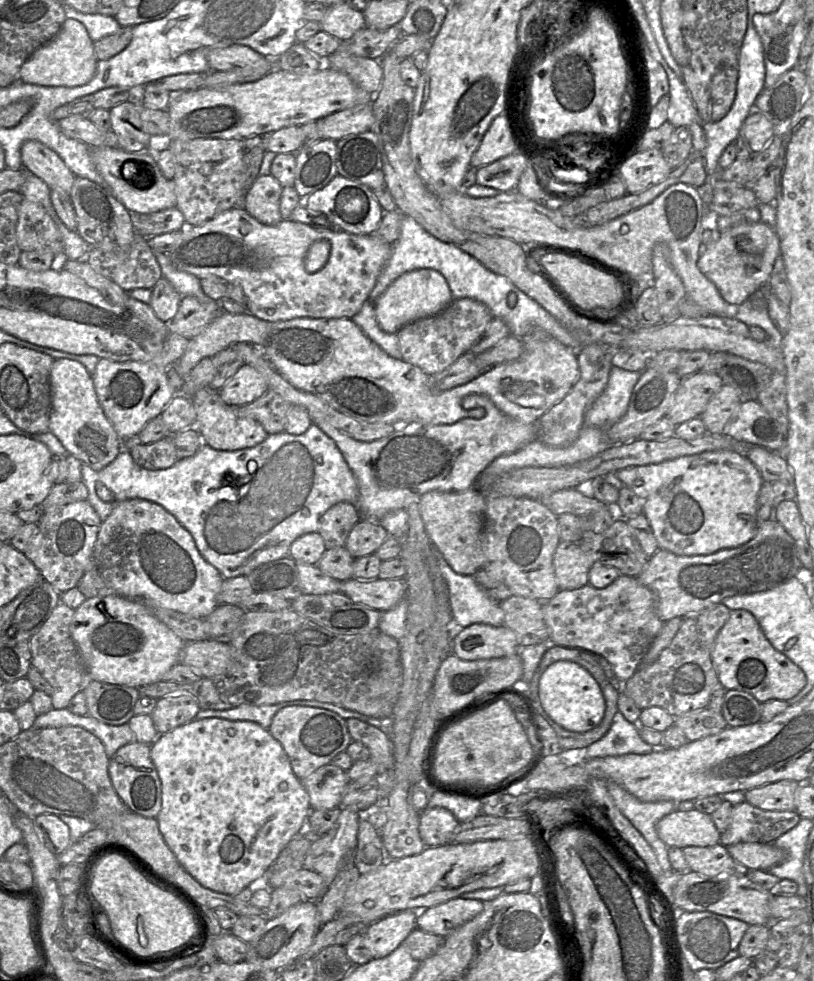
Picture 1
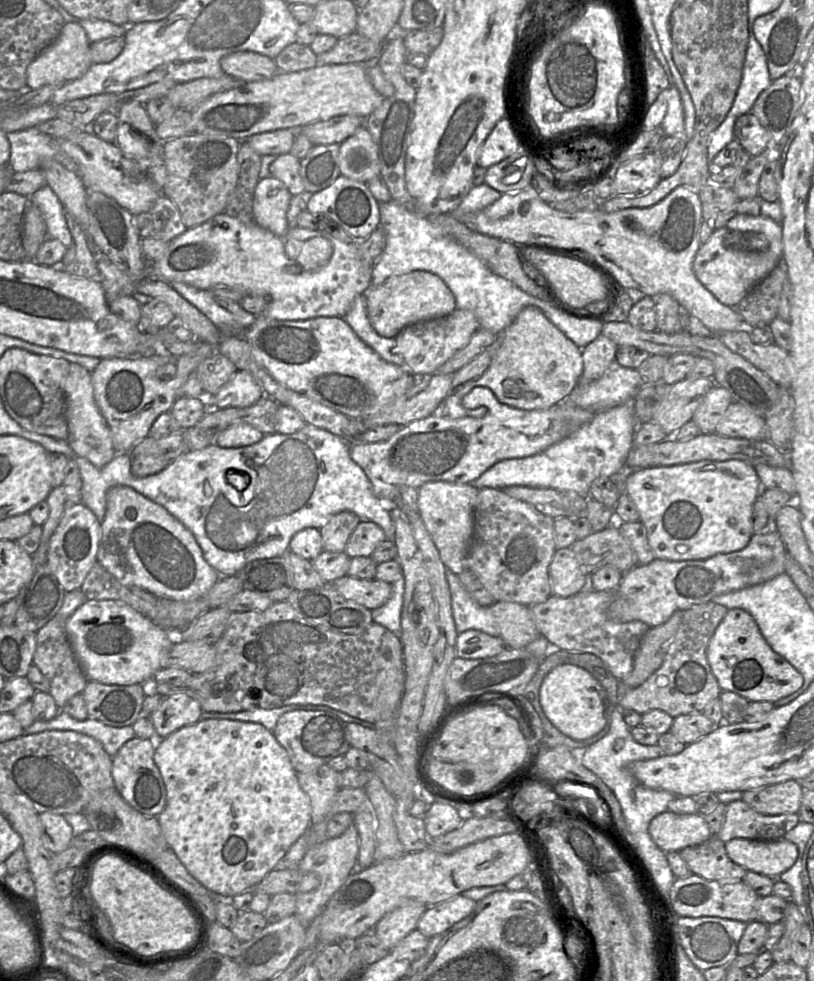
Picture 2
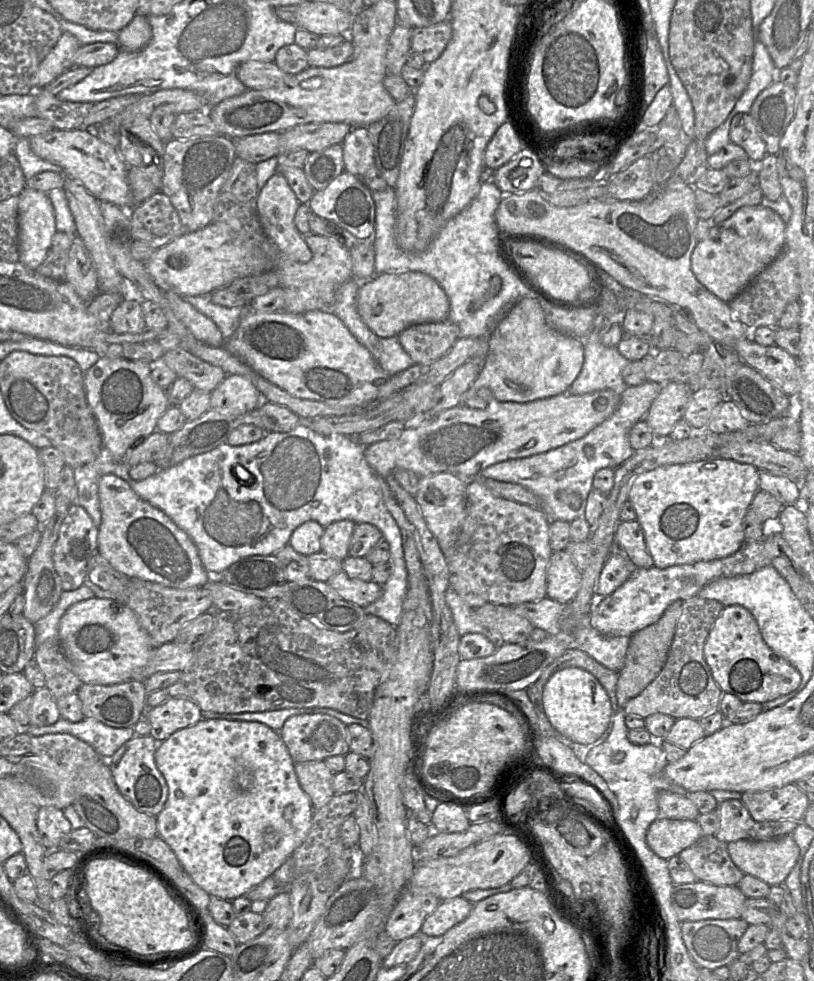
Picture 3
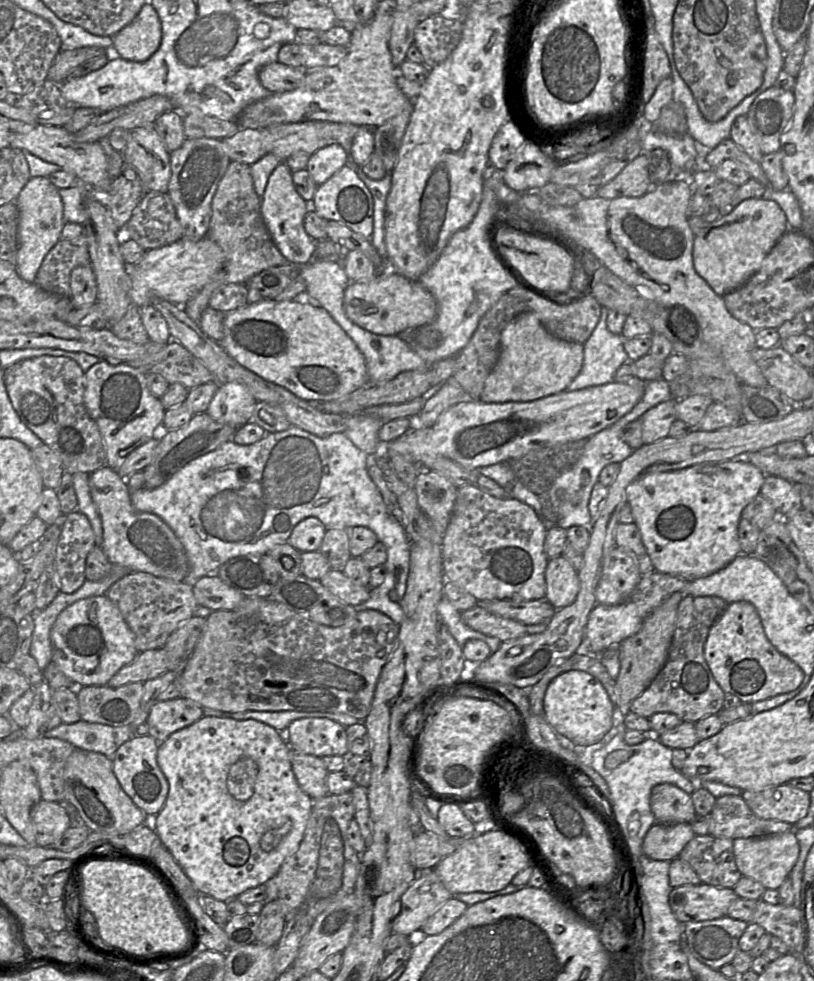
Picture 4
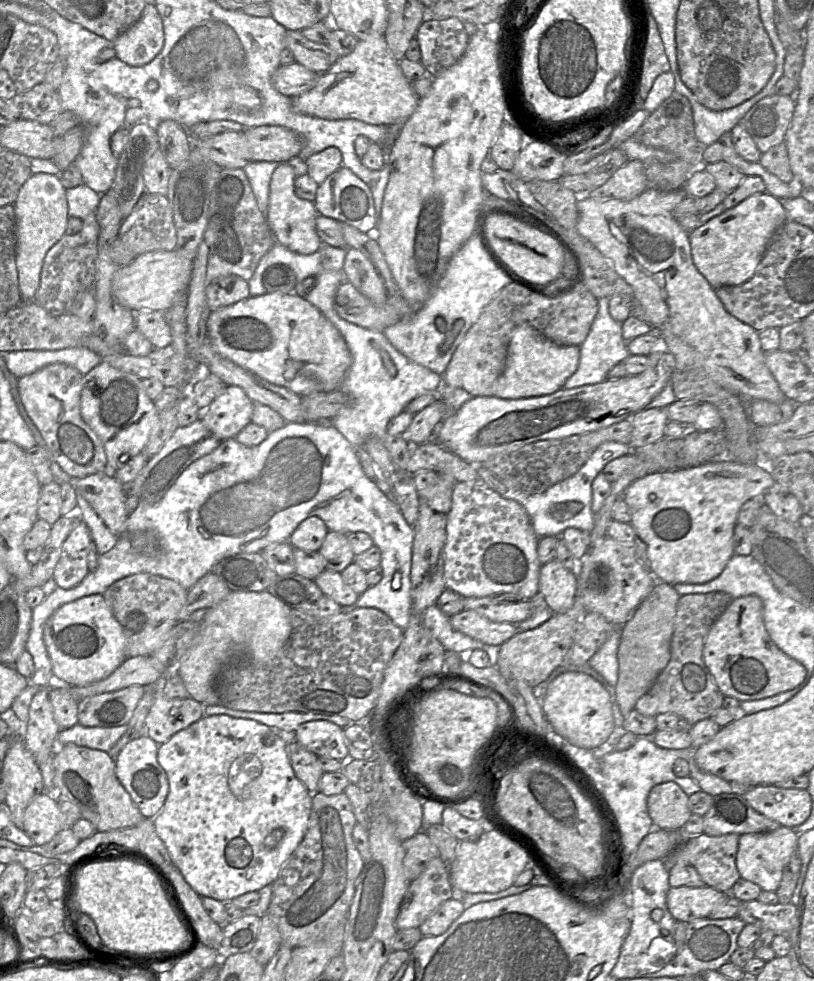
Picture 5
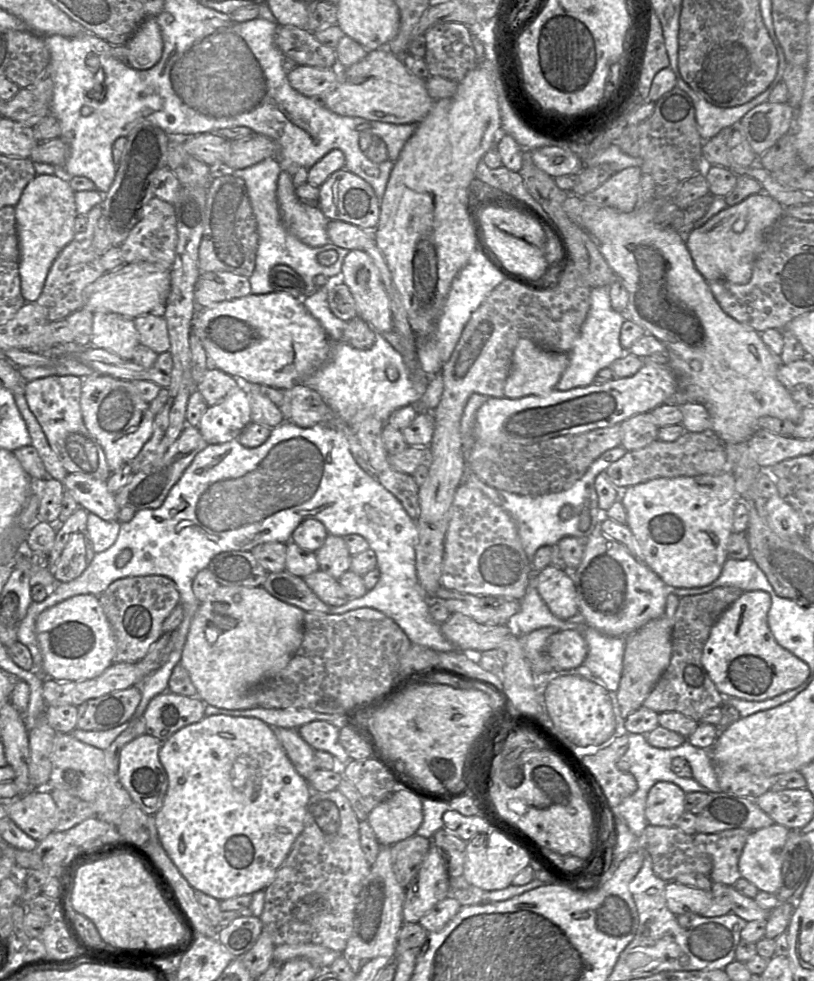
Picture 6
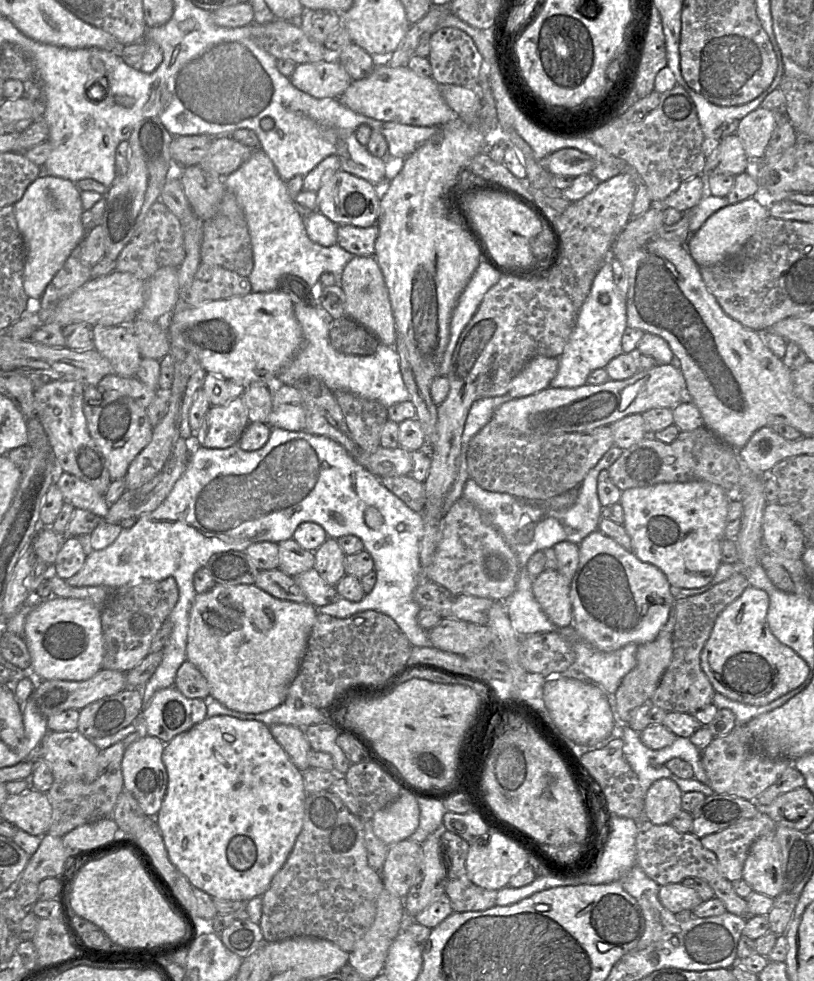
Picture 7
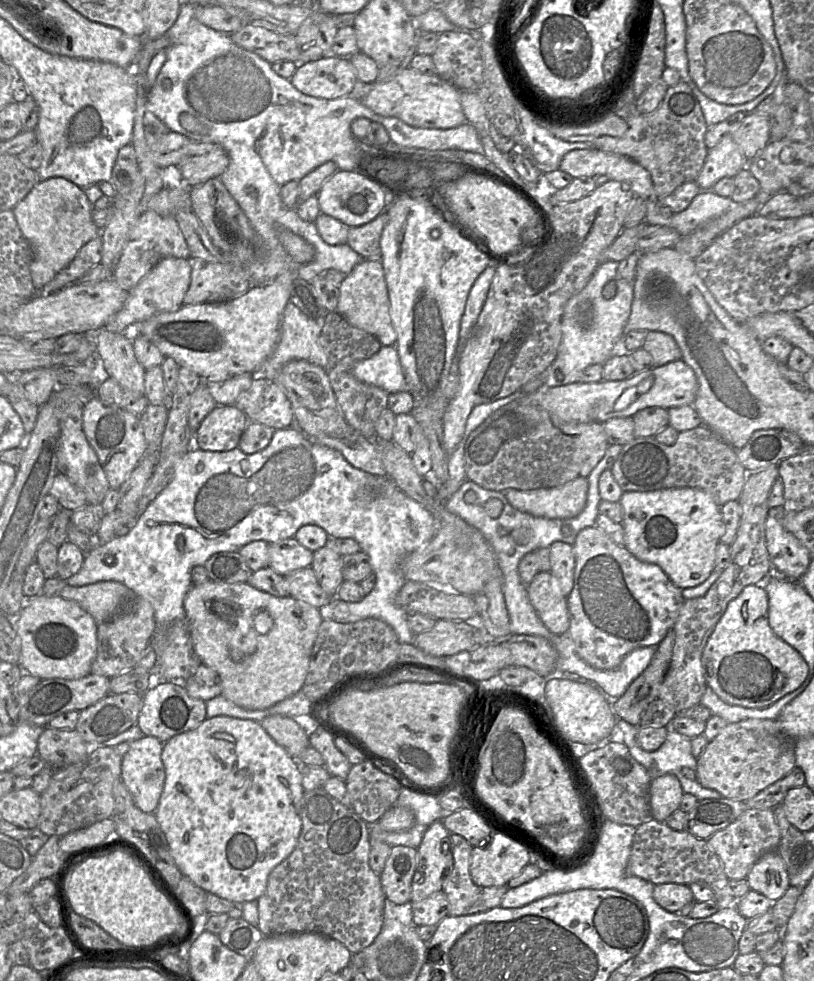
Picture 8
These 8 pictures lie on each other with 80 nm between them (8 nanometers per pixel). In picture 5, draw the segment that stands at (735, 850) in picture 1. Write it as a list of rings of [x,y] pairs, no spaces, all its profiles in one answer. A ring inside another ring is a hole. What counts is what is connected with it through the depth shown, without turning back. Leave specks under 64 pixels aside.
[[[781,826],[771,832],[739,836],[736,867],[740,876],[756,883],[764,891],[775,892],[780,885],[785,866],[797,852],[798,834],[792,828]]]

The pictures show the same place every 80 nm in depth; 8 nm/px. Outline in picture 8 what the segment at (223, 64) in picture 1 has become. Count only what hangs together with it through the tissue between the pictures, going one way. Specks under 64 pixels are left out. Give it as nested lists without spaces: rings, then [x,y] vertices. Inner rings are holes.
[[[323,56],[308,63],[298,63],[289,79],[300,92],[324,99],[335,99],[353,92],[358,81],[349,57]]]

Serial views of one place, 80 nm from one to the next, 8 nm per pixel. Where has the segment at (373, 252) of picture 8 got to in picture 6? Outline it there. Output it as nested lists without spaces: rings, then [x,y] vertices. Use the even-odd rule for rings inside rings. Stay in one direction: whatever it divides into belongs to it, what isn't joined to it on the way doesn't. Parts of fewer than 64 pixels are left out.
[[[329,220],[327,234],[332,244],[348,250],[363,250],[374,240],[374,230],[364,230],[339,220]]]

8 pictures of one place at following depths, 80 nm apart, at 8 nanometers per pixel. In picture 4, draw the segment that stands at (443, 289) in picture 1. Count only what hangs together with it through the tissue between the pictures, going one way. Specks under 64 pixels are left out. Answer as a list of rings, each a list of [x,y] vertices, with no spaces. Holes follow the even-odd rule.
[[[392,270],[380,271],[374,279],[367,282],[351,282],[345,289],[343,304],[345,313],[351,321],[360,327],[379,335],[398,335],[399,333],[408,332],[410,329],[415,327],[430,324],[435,321],[438,309],[437,302],[433,295],[427,289],[425,289],[418,280],[409,279]]]

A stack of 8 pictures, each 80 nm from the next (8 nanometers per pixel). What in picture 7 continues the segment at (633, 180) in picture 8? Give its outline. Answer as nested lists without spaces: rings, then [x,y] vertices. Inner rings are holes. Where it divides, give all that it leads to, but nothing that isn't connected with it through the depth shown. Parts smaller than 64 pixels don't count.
[[[575,148],[557,150],[539,161],[543,161],[543,166],[552,175],[571,177],[591,173],[595,166],[595,161],[589,155]]]

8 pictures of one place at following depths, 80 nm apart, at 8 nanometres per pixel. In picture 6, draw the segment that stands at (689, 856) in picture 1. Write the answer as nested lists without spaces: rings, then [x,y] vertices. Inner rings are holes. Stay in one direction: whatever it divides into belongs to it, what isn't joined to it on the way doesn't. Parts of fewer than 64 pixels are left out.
[[[736,828],[712,834],[693,835],[695,845],[712,859],[709,878],[715,886],[732,886],[741,877],[738,862],[751,832]]]

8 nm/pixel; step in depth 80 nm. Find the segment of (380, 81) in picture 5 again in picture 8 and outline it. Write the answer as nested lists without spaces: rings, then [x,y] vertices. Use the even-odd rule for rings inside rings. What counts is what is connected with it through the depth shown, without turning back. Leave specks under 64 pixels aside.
[[[407,68],[388,82],[369,85],[362,102],[379,115],[396,117],[416,128],[447,129],[467,122],[459,93],[458,88],[438,75]]]

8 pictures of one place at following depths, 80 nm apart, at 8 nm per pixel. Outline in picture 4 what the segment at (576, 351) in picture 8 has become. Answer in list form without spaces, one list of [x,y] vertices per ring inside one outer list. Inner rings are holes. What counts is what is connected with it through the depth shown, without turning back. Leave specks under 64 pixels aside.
[[[602,307],[600,319],[590,337],[583,344],[583,365],[579,374],[568,386],[568,390],[576,391],[591,386],[599,386],[614,381],[617,369],[627,361],[628,355],[624,350],[622,335],[611,333],[607,328],[608,309]]]

